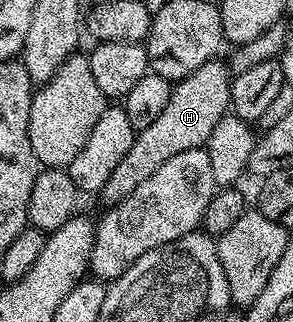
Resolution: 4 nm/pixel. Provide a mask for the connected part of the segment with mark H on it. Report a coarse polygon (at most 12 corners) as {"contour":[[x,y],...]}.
{"contour":[[219,59],[174,82],[165,111],[97,194],[133,195],[173,155],[204,148],[228,116],[232,76]]}

